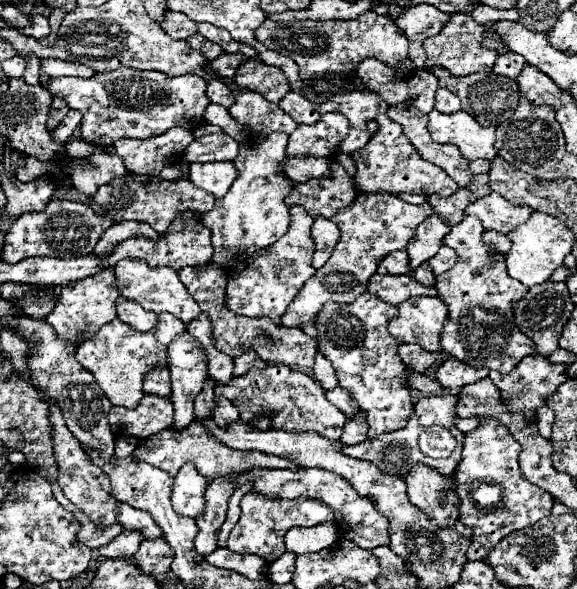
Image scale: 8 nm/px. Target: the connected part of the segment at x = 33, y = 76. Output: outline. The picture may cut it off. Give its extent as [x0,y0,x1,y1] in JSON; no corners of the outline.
[20,53,40,85]

